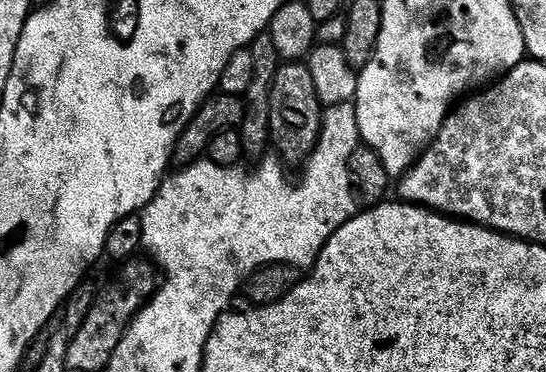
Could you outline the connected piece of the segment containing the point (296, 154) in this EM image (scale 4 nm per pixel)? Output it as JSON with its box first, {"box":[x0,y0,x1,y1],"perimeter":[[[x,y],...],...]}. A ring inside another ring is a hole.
{"box":[270,61,324,165],"perimeter":[[[302,61],[283,62],[270,87],[270,139],[272,147],[279,151],[275,152],[287,164],[302,165],[310,158],[322,132],[323,114],[324,108],[318,100],[309,66]]]}

